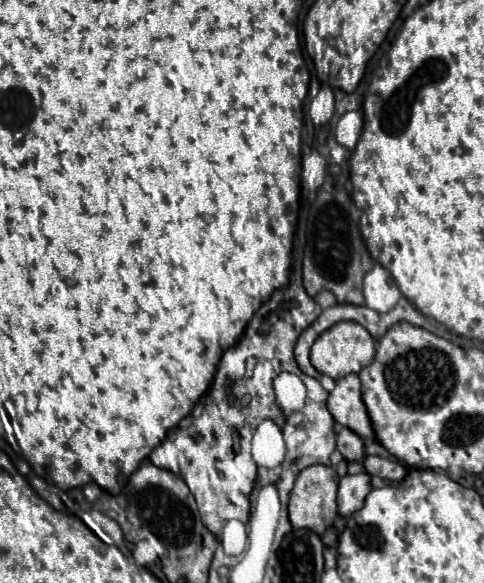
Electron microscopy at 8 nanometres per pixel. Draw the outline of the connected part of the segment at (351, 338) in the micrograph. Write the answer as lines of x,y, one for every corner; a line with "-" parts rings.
340,321
336,325
332,325
330,329
326,329
314,341
312,351
310,351
310,361
320,373
324,373
332,379
340,379
344,375
358,373
362,367
366,367
374,359
374,351
376,351
376,343
374,343
372,335
360,323

